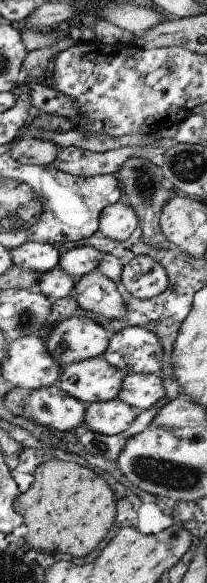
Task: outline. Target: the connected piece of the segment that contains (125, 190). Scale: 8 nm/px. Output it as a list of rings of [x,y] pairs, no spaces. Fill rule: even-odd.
[[[143,157],[128,158],[123,166],[115,174],[120,182],[123,199],[135,211],[139,221],[139,233],[137,236],[148,245],[155,248],[167,249],[170,247],[169,242],[163,236],[160,229],[160,214],[165,203],[172,198],[175,192],[168,191],[161,184],[164,178],[160,167]]]

